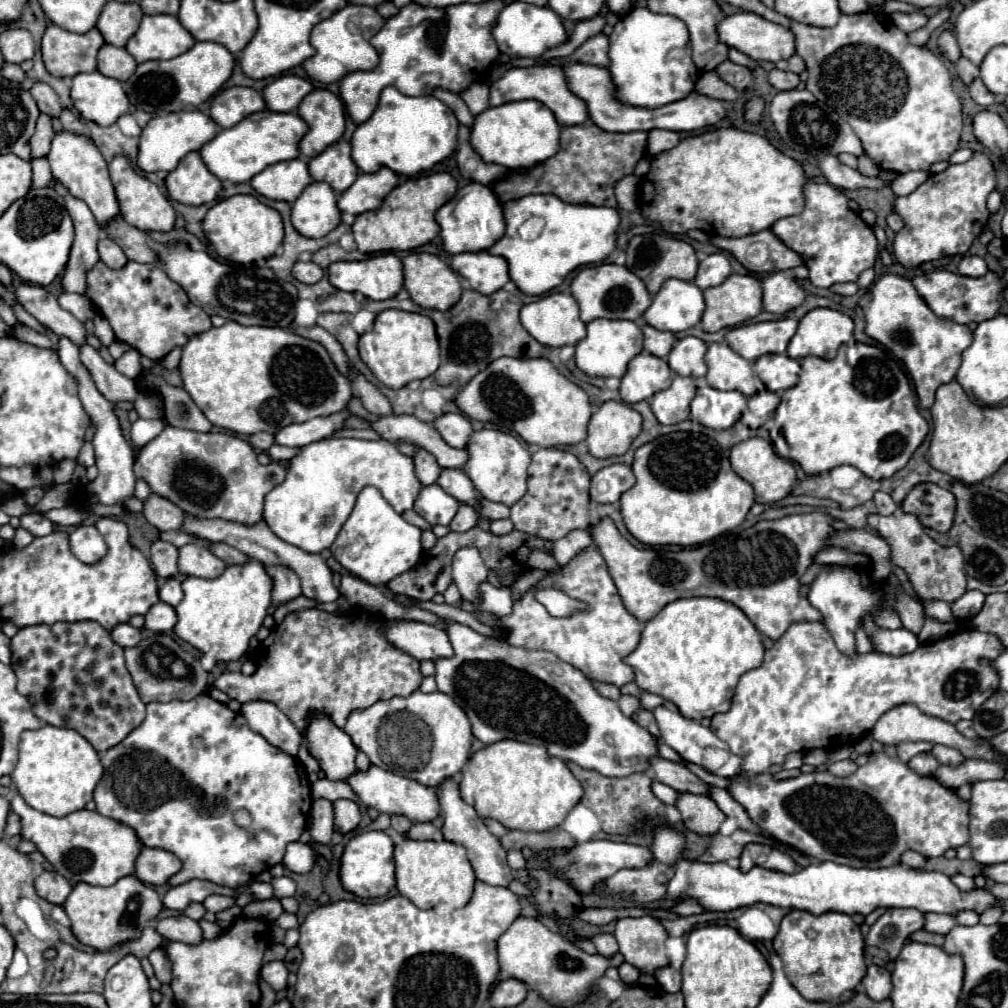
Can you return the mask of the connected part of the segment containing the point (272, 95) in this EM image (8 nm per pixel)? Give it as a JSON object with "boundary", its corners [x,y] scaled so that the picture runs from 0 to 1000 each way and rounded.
{"boundary":[[[280,74],[274,80],[270,80],[262,90],[262,100],[268,110],[294,110],[298,100],[310,90],[310,82],[306,78],[294,76],[294,74]]]}

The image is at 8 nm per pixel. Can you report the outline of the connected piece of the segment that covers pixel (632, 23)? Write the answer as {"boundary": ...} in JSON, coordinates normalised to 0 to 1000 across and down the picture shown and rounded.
{"boundary":[[[629,7],[609,25],[609,31],[603,39],[605,39],[603,70],[609,78],[611,92],[617,102],[633,104],[633,106],[657,106],[657,104],[675,100],[688,90],[694,70],[687,63],[685,55],[681,55],[675,61],[661,59],[663,51],[665,51],[665,57],[673,57],[675,49],[669,49],[669,47],[683,47],[685,43],[683,27],[673,17],[655,15],[643,9]]]}

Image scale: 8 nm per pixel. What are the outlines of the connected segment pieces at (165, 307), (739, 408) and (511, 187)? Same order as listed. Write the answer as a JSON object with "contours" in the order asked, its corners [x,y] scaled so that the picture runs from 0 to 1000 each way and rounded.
{"contours":[[[[97,259],[85,273],[85,295],[109,318],[117,338],[127,340],[129,344],[133,344],[135,348],[139,348],[141,352],[145,352],[151,358],[165,354],[173,344],[183,344],[188,334],[202,330],[210,324],[206,311],[200,305],[192,303],[187,297],[185,289],[177,281],[169,279],[165,275],[165,271],[161,271],[161,265],[157,261],[141,263],[135,259],[127,259],[121,267],[109,267],[109,265],[101,263],[101,259]]],[[[696,380],[685,402],[685,416],[704,426],[722,426],[734,416],[738,406],[740,394],[736,390],[712,388]]],[[[581,120],[569,126],[558,126],[556,150],[544,160],[520,170],[508,170],[500,180],[490,184],[490,191],[498,201],[526,193],[526,191],[548,191],[562,201],[583,201],[583,203],[603,203],[611,205],[609,182],[625,174],[631,162],[641,154],[641,130],[629,132],[603,132]]]]}

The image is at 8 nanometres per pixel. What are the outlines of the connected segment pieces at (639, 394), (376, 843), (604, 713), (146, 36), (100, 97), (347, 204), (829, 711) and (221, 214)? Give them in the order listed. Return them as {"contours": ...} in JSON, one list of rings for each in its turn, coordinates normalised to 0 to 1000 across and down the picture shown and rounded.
{"contours":[[[[637,348],[625,358],[623,368],[617,374],[615,394],[619,400],[633,400],[645,396],[657,386],[663,386],[665,378],[667,378],[667,368],[661,356]]],[[[363,824],[349,830],[339,846],[337,852],[337,874],[339,880],[353,890],[373,892],[381,890],[391,878],[391,834],[381,824]]],[[[442,614],[442,628],[450,642],[450,652],[433,656],[433,678],[435,686],[446,689],[470,719],[470,731],[480,739],[488,739],[498,733],[512,733],[528,739],[538,739],[546,749],[556,751],[560,755],[569,755],[579,763],[589,763],[603,771],[621,771],[625,767],[641,765],[641,755],[651,751],[651,733],[637,723],[629,713],[621,711],[613,695],[597,691],[589,680],[573,668],[567,660],[554,656],[550,648],[542,646],[524,646],[502,640],[500,634],[486,634],[462,620],[450,618]]],[[[143,15],[139,29],[135,35],[127,41],[125,51],[137,61],[149,61],[149,59],[165,59],[165,57],[177,57],[177,53],[185,53],[185,49],[190,49],[194,39],[181,27],[177,17],[173,15]]],[[[97,70],[77,72],[71,78],[71,100],[83,118],[97,124],[115,122],[129,106],[119,80]]],[[[379,166],[375,172],[357,172],[353,182],[335,195],[335,205],[349,213],[371,209],[393,184],[395,174],[389,168]]],[[[813,616],[786,618],[782,626],[768,636],[758,648],[754,662],[738,668],[732,676],[726,699],[720,707],[706,711],[704,723],[722,737],[724,745],[736,751],[736,763],[744,769],[762,765],[766,759],[776,759],[782,747],[798,747],[804,743],[829,743],[839,737],[849,737],[853,731],[863,727],[867,717],[885,701],[903,697],[923,711],[937,713],[940,717],[952,713],[964,713],[970,699],[978,695],[990,684],[990,670],[982,660],[974,660],[972,652],[988,652],[994,638],[984,628],[970,624],[956,624],[921,640],[913,640],[909,646],[887,652],[871,646],[849,648],[847,652],[837,650],[827,640],[823,628]]],[[[230,193],[226,197],[220,197],[204,211],[200,225],[206,239],[212,243],[214,251],[220,257],[242,263],[270,255],[282,237],[282,223],[278,211],[258,201],[252,193]]]]}

